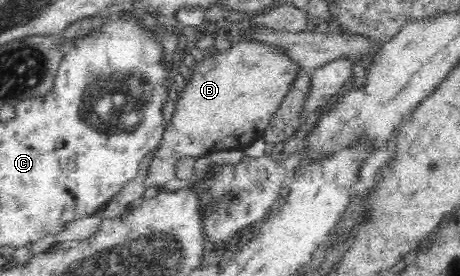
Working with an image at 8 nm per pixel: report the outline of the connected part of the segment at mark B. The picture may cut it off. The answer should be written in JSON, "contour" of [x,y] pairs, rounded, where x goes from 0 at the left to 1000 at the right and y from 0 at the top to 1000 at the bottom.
{"contour":[[[548,145],[522,149],[480,192],[465,181],[448,192],[443,217],[435,217],[417,246],[417,275],[402,293],[387,351],[378,351],[383,384],[374,428],[357,442],[354,486],[317,616],[322,630],[313,645],[313,674],[352,674],[365,652],[378,649],[385,594],[396,572],[417,565],[430,576],[467,543],[524,558],[576,478],[591,413],[604,399],[611,362],[626,333],[628,304],[650,254],[650,239],[633,225],[611,181],[593,181]]]}

